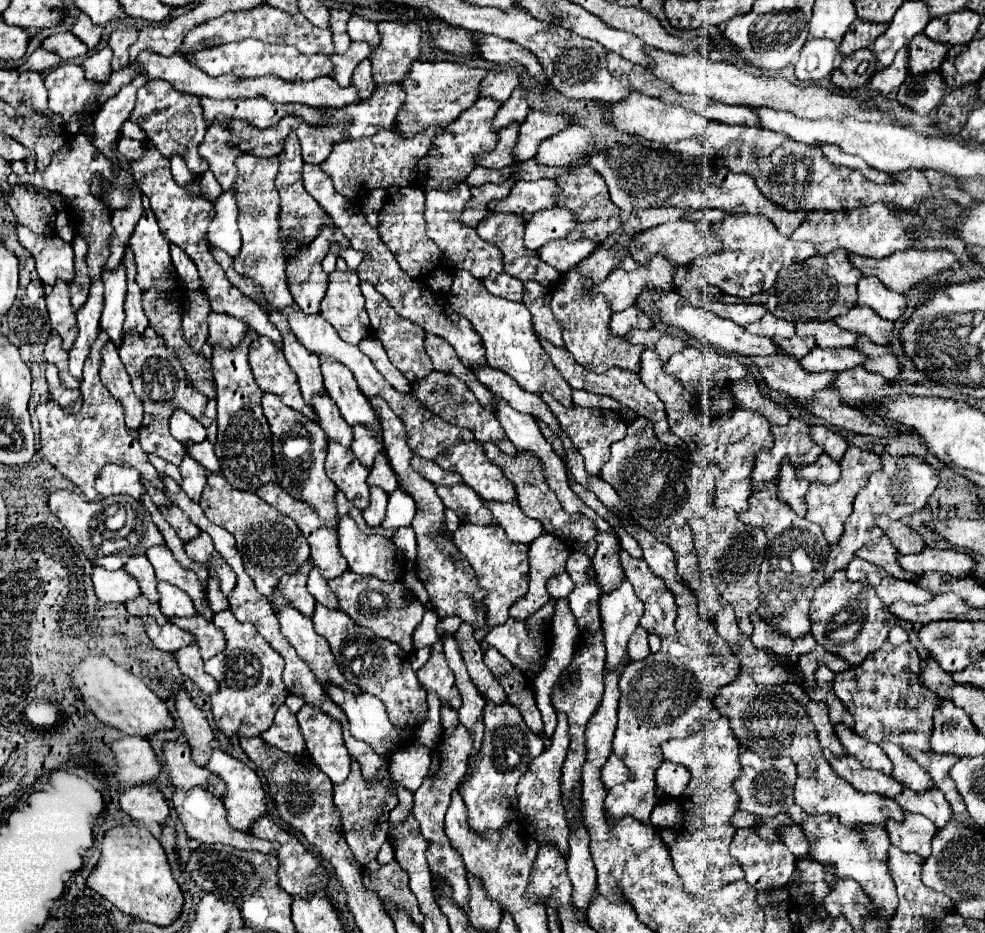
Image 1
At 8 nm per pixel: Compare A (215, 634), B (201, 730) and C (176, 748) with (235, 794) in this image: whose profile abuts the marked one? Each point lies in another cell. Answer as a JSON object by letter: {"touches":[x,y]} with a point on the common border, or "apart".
{"A":"apart","B":{"touches":[210,756]},"C":{"touches":[212,772]}}

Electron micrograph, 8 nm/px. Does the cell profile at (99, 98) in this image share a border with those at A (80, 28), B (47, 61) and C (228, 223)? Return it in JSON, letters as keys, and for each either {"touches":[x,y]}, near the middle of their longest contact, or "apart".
{"A":"apart","B":{"touches":[53,68]},"C":"apart"}

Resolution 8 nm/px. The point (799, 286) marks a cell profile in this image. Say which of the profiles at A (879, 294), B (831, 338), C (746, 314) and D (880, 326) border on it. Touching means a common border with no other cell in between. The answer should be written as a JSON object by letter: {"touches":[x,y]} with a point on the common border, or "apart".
{"A":{"touches":[855,290]},"B":{"touches":[813,321]},"C":{"touches":[761,303]},"D":{"touches":[843,313]}}

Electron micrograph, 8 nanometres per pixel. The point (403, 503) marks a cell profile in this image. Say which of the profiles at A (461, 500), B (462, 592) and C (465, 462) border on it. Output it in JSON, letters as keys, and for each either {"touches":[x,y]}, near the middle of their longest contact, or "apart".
{"A":"apart","B":{"touches":[414,502]},"C":"apart"}

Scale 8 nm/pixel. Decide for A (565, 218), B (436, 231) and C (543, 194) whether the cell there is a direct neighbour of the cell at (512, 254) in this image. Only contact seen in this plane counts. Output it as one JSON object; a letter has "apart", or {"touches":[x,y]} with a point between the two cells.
{"A":{"touches":[523,237]},"B":{"touches":[492,245]},"C":{"touches":[508,214]}}

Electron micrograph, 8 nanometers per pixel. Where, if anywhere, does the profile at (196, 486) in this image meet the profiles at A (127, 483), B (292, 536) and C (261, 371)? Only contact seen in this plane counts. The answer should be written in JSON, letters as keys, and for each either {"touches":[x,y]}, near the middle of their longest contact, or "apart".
{"A":"apart","B":{"touches":[204,486]},"C":"apart"}

